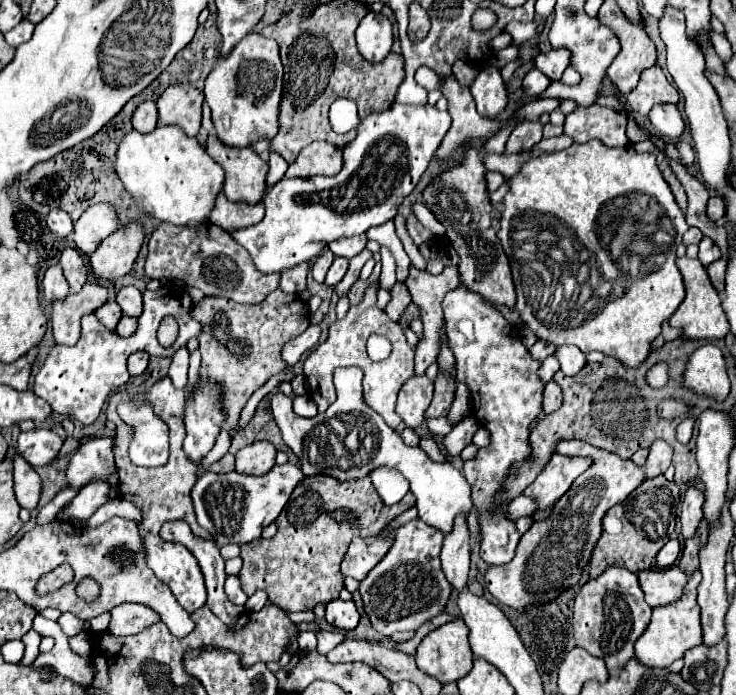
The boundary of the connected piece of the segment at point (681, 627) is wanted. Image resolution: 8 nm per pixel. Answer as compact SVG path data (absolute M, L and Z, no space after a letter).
M695 571L689 577L687 591L685 591L683 599L679 599L679 603L671 603L667 607L653 609L653 617L651 617L651 623L647 625L647 631L635 643L635 659L639 659L639 663L643 663L645 667L651 667L651 669L667 667L675 659L681 659L687 649L691 649L691 647L701 643L699 605L695 601L699 581L701 581L701 575L699 575L699 571Z

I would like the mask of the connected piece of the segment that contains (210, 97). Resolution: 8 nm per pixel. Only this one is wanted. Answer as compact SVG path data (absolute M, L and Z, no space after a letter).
M249 33L243 37L235 49L213 67L211 75L205 79L205 99L211 107L211 117L215 125L215 135L229 147L253 147L261 139L273 139L279 133L279 103L283 93L283 63L279 55L279 45L259 33Z

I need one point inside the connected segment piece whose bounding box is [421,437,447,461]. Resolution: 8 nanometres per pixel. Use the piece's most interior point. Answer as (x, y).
(427, 443)

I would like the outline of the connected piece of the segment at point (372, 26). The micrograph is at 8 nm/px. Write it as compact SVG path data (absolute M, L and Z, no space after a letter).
M369 11L357 27L357 47L359 53L377 63L387 57L393 45L393 25L383 13Z

